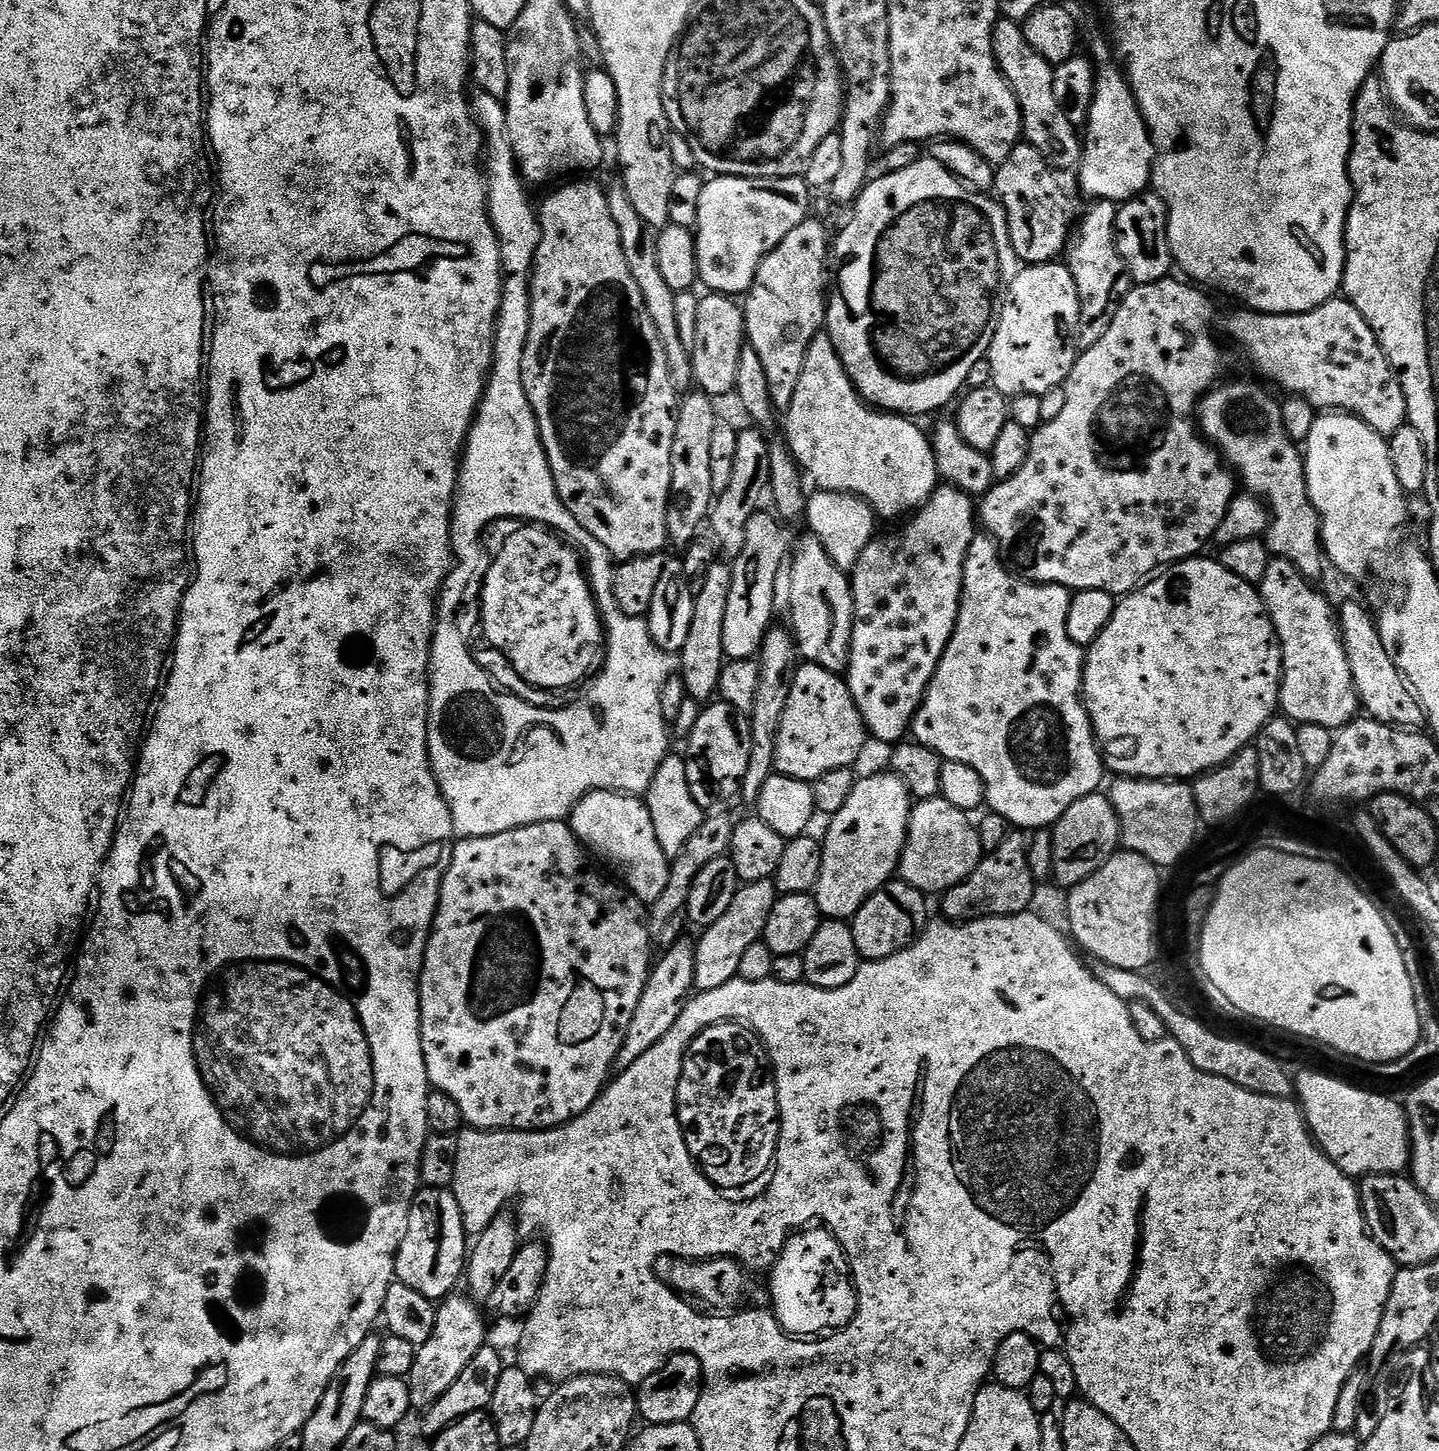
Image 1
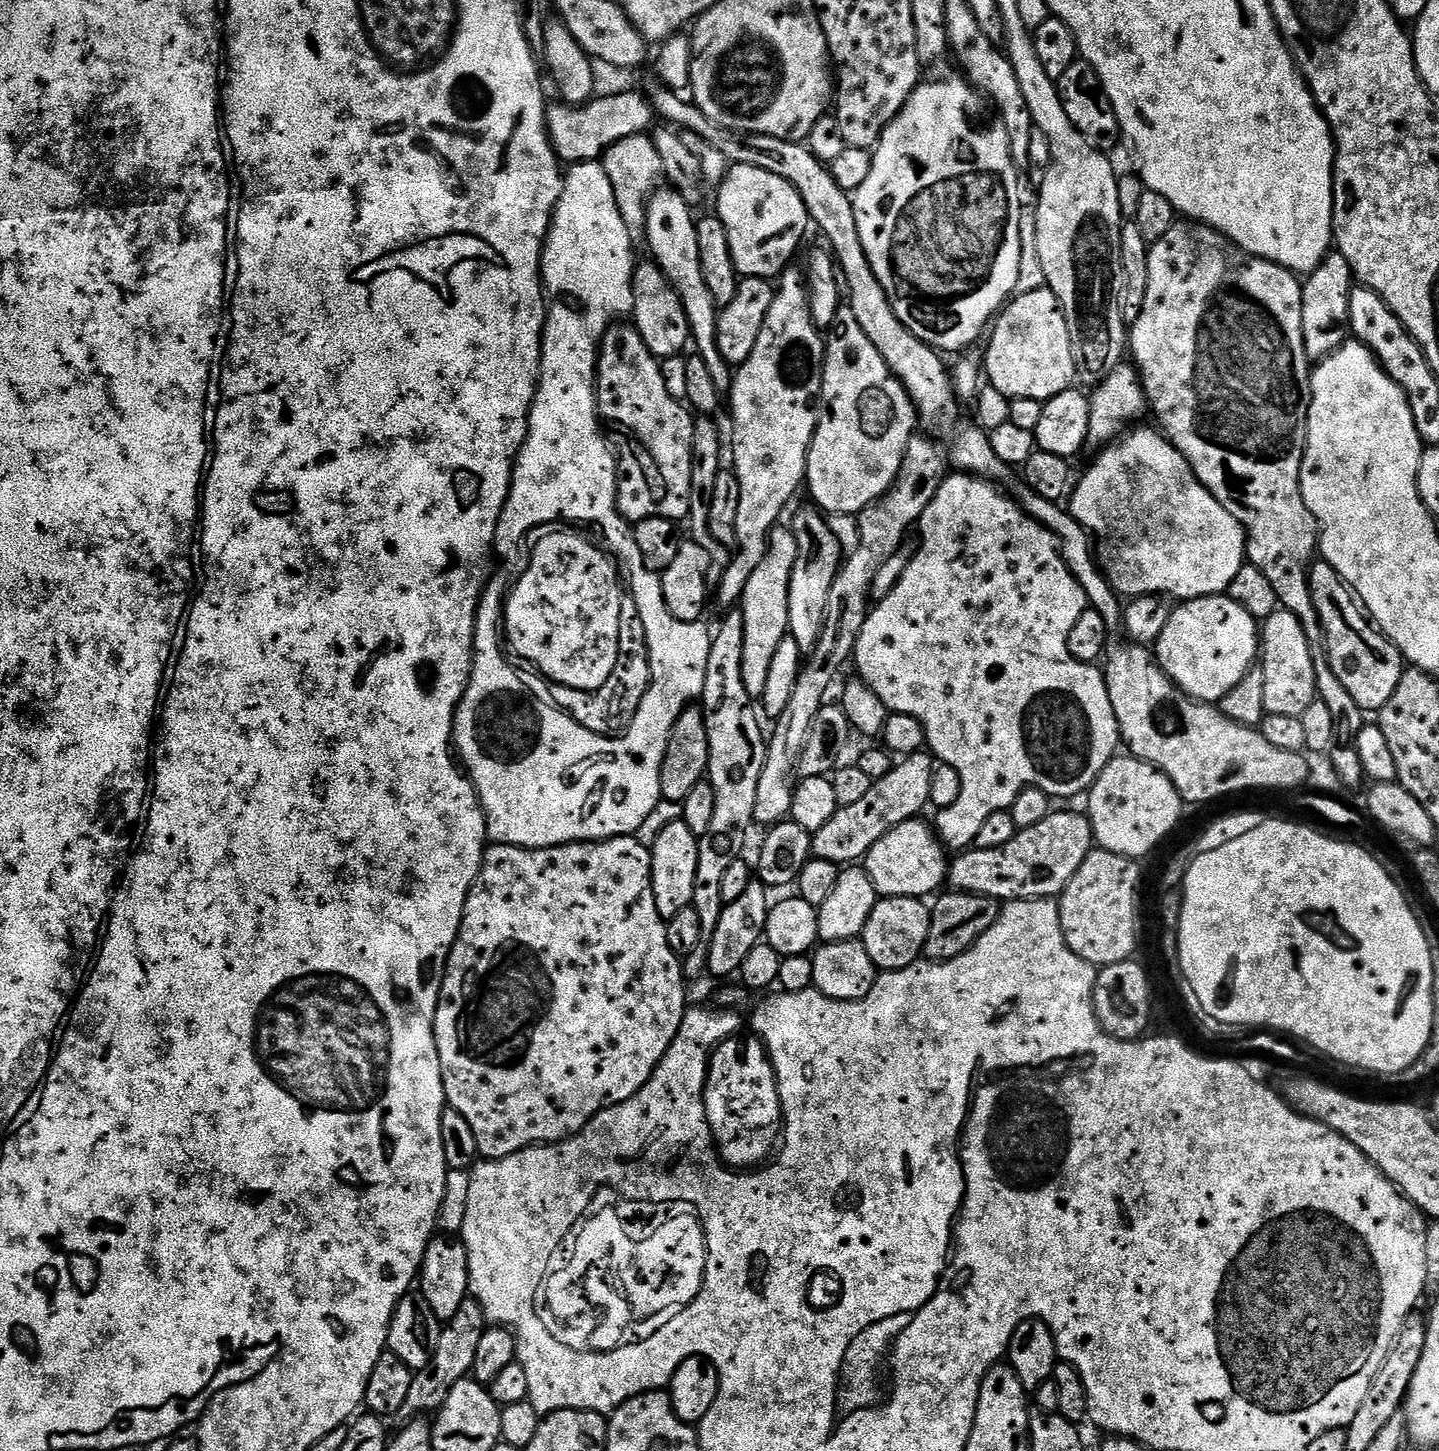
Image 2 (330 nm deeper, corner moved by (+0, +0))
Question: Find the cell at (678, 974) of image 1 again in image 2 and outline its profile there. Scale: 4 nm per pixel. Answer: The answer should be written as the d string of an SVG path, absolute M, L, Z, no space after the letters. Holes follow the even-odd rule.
M732 610L725 616L728 617L721 622L720 629L715 629L712 637L702 697L706 730L710 738L706 780L714 790L714 818L710 818L710 830L706 830L706 834L699 837L698 874L694 874L694 898L690 906L698 910L702 938L698 950L687 956L682 964L685 977L689 981L705 975L708 967L708 943L725 906L722 898L722 878L726 870L730 870L730 866L734 866L734 862L745 855L744 839L747 838L748 831L754 828L754 798L758 795L758 778L762 778L762 766L768 753L766 732L760 729L761 717L758 715L757 705L754 698L746 694L746 686L742 686L744 613Z

